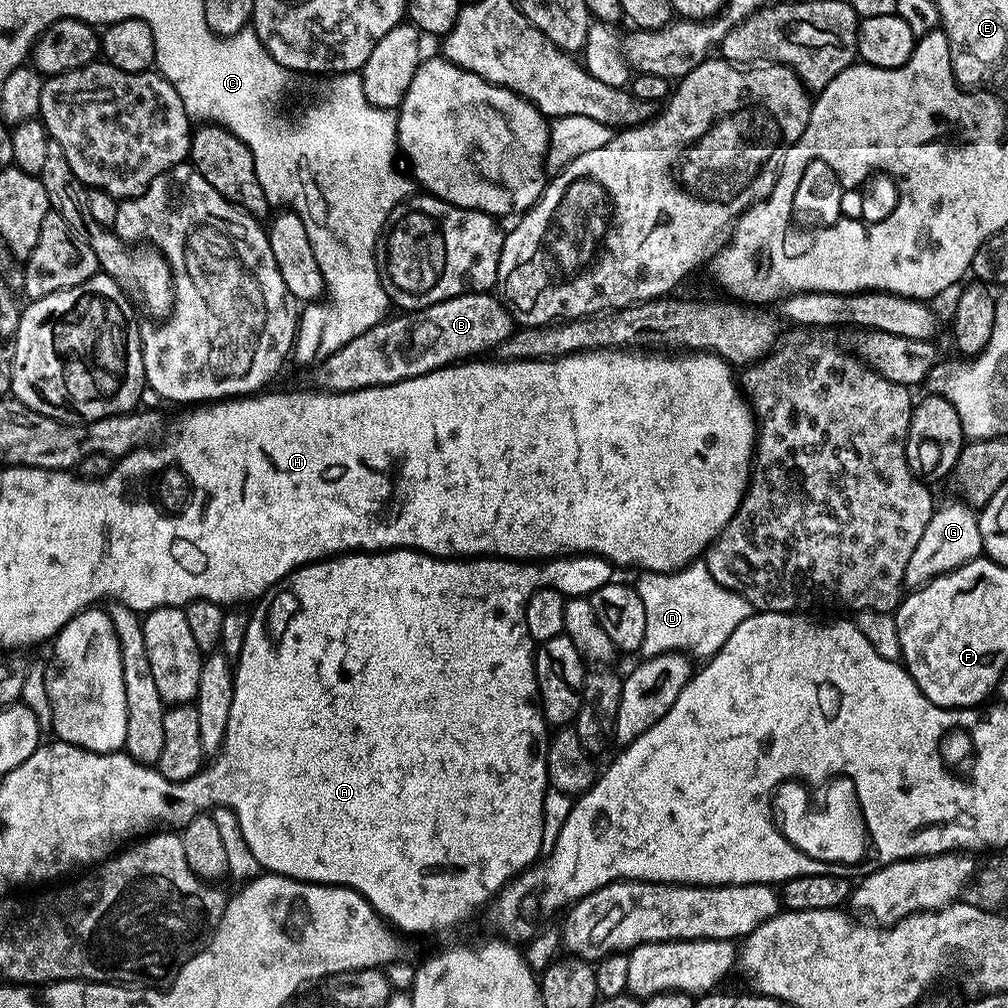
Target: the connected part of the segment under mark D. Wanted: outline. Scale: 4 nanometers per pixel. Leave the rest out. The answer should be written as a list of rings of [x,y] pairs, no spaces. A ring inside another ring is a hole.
[[[693,562],[676,572],[641,571],[637,576],[634,587],[646,609],[646,638],[642,638],[640,652],[648,658],[677,650],[711,658],[726,638],[754,614],[751,602],[741,592],[719,584],[704,562]]]

